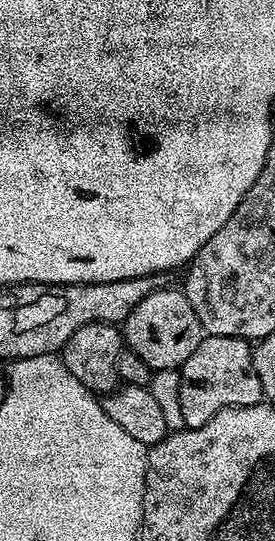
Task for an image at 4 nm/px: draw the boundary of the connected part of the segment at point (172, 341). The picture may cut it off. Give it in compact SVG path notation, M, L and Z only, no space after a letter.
M182 289L154 290L129 316L121 323L121 331L126 349L132 350L151 371L178 370L197 352L197 344L205 337L201 320L197 320L197 312L193 312L193 304L185 297Z

